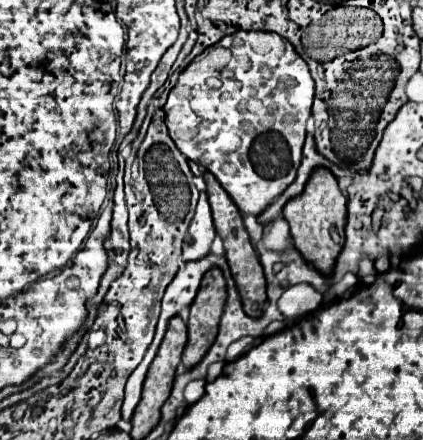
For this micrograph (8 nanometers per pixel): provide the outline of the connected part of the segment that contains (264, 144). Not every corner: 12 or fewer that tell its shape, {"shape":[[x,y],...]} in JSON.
{"shape":[[228,35],[166,101],[186,159],[258,217],[296,179],[314,81]]}

